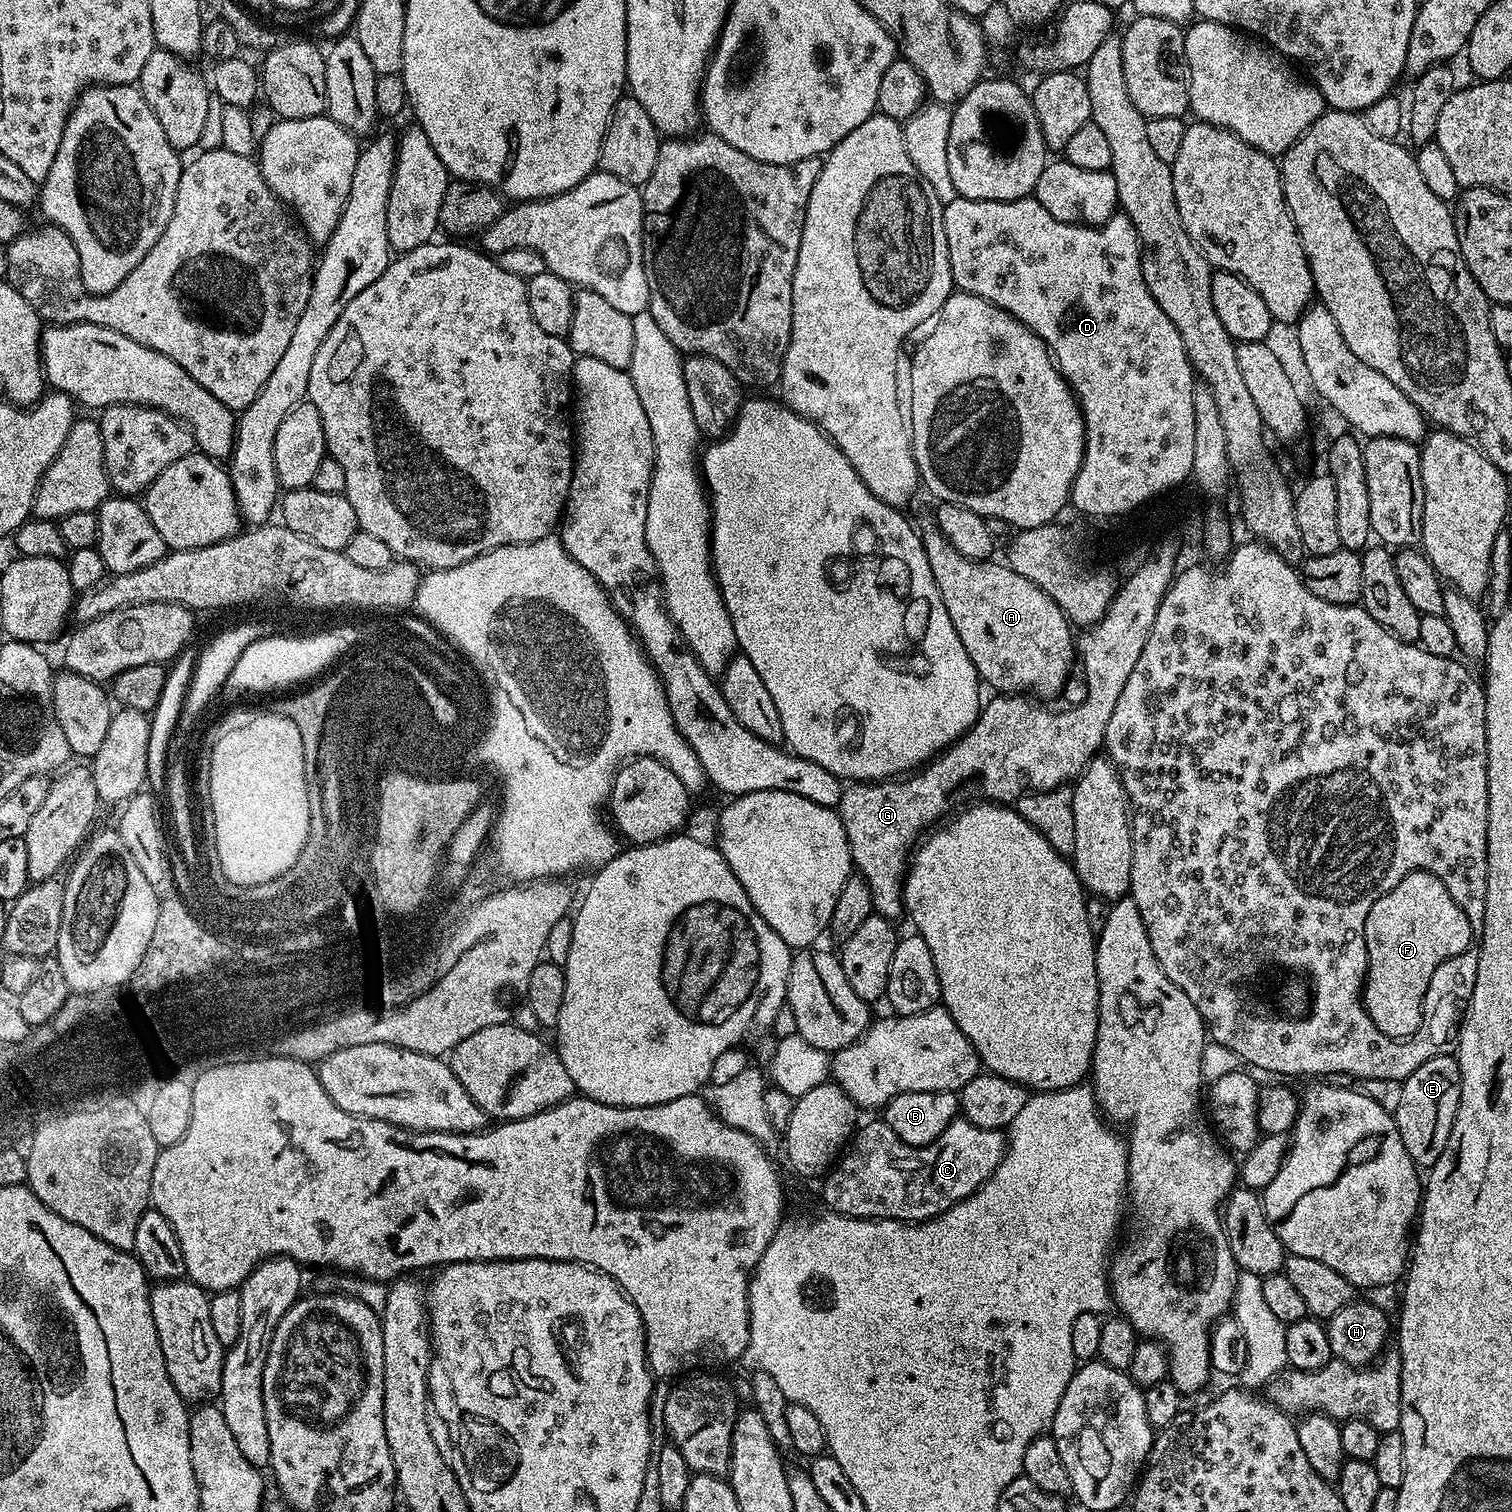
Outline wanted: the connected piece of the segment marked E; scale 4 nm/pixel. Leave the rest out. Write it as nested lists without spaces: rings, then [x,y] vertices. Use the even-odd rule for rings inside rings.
[[[1455,1055],[1439,1056],[1430,1058],[1430,1062],[1422,1062],[1422,1066],[1405,1078],[1399,1088],[1400,1097],[1396,1100],[1394,1115],[1402,1146],[1406,1146],[1406,1154],[1410,1154],[1417,1169],[1427,1170],[1434,1162],[1438,1162],[1442,1150],[1446,1150],[1454,1118],[1458,1114],[1462,1078]]]

